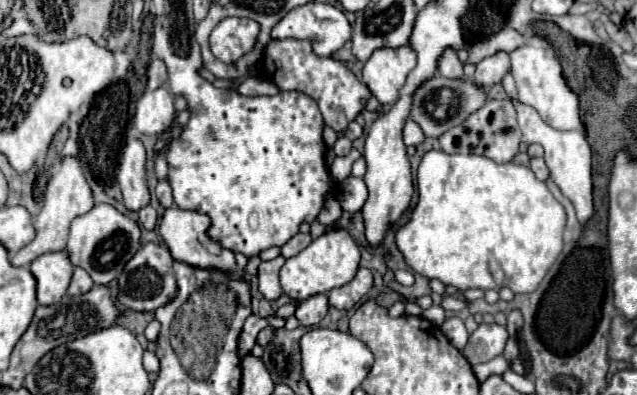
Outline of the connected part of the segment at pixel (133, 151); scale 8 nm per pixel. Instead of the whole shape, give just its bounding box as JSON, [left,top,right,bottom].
[117,136,151,212]

